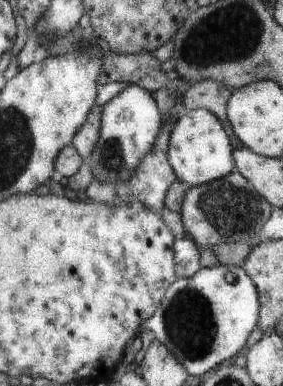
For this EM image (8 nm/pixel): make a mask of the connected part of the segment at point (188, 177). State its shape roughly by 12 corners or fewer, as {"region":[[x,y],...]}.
{"region":[[186,110],[169,154],[178,180],[196,187],[236,162],[214,114]]}

